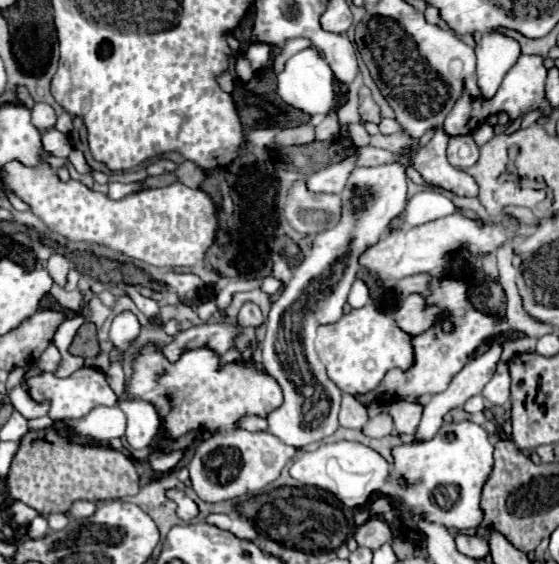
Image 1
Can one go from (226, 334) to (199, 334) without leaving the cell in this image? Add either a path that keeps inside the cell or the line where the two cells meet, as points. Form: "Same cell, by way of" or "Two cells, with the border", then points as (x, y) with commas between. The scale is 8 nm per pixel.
Same cell, by way of (221, 329)

